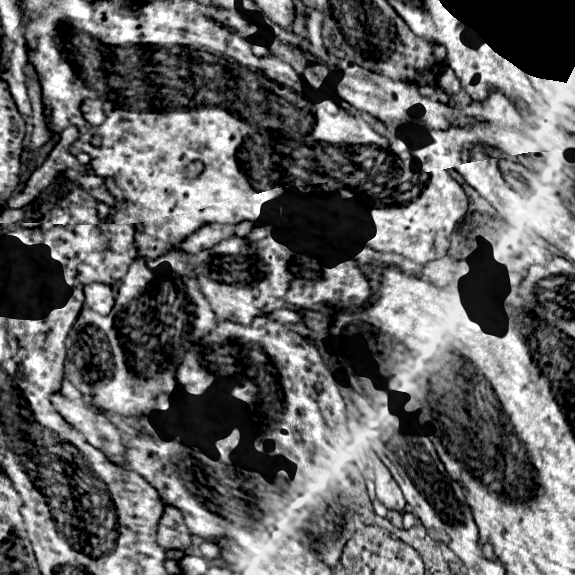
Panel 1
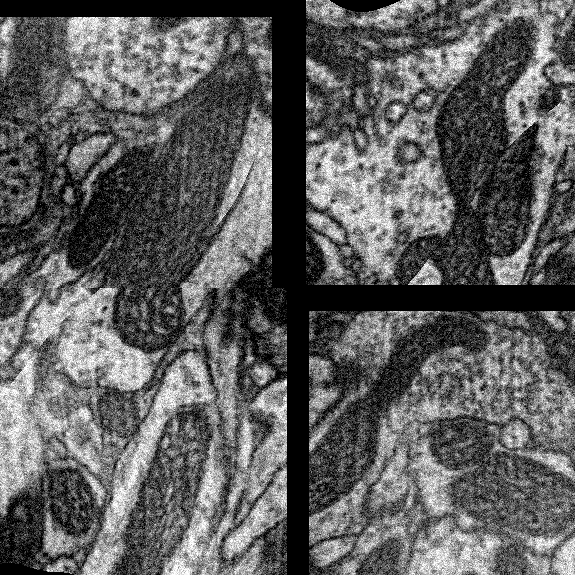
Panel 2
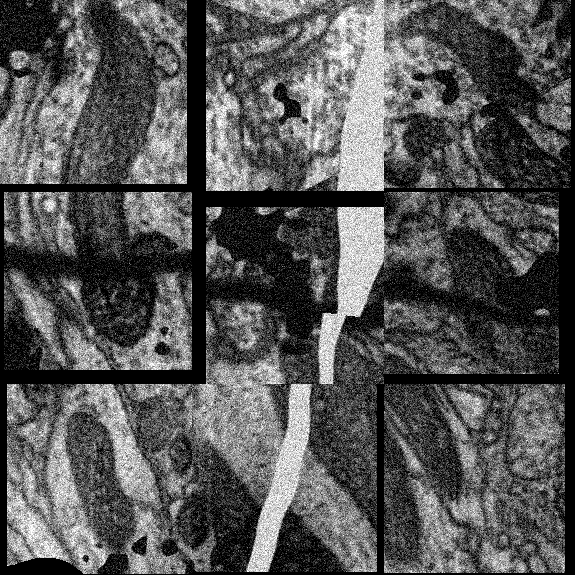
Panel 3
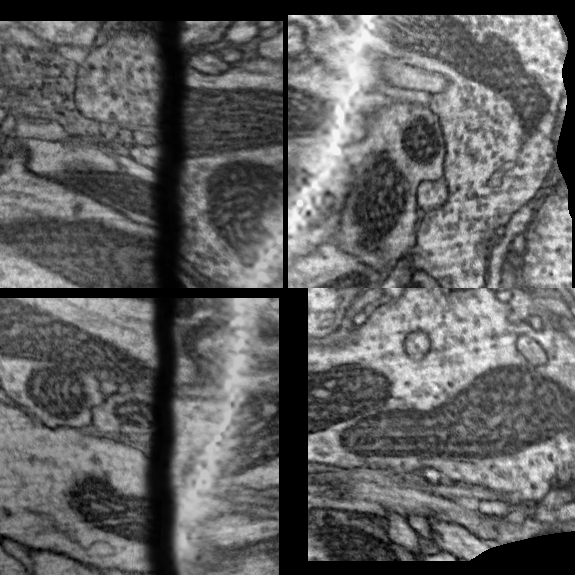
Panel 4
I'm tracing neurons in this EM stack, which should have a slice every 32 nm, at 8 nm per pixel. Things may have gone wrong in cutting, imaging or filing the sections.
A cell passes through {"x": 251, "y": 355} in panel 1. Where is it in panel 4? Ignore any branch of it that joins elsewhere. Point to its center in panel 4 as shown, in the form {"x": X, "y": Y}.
{"x": 251, "y": 221}

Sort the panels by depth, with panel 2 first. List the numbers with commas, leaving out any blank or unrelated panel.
2, 1, 3, 4

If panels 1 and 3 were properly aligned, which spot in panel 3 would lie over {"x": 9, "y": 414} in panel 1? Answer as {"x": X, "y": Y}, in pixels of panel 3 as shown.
{"x": 507, "y": 85}

